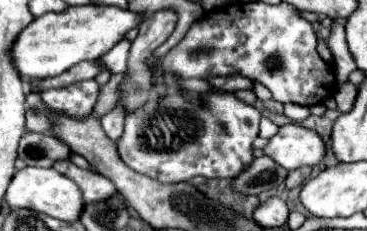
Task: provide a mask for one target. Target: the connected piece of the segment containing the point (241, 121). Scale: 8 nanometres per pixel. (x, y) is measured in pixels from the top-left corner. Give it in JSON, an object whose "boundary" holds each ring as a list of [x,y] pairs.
{"boundary":[[[210,92],[204,96],[204,106],[188,104],[180,94],[168,94],[160,100],[150,100],[148,108],[140,112],[140,116],[126,116],[124,134],[118,140],[118,154],[132,170],[146,174],[148,178],[160,184],[176,184],[186,182],[194,176],[204,178],[236,178],[242,174],[254,160],[252,142],[258,138],[258,122],[262,114],[244,102],[240,102],[234,94]]]}

